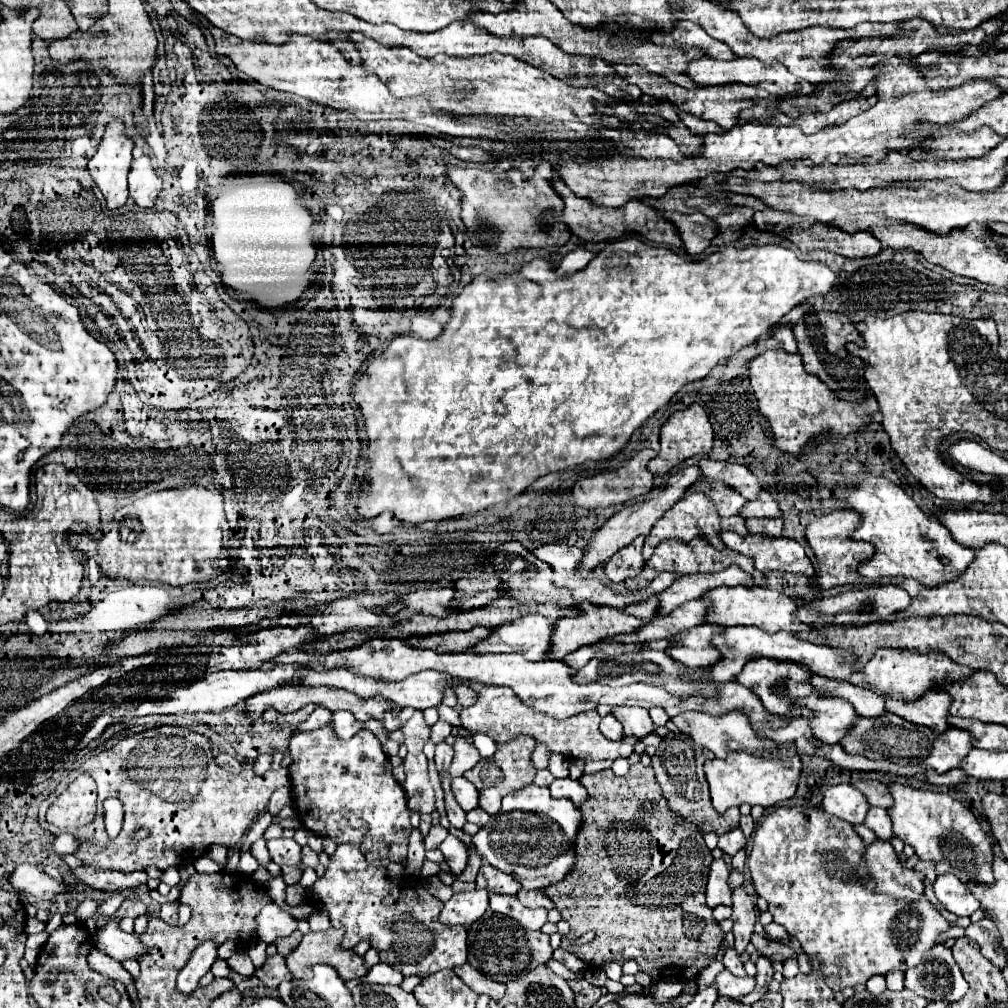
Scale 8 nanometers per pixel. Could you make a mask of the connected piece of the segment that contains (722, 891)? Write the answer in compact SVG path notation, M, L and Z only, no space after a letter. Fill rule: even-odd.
M713 860L707 890L705 890L709 908L715 908L719 904L731 906L731 888L727 884L727 876L729 876L729 870L727 870L725 862L723 860Z

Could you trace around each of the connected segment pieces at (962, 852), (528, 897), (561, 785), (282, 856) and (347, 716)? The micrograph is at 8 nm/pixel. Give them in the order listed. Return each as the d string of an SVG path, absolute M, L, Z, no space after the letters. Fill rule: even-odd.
M891 784L889 792L895 804L887 810L893 820L895 836L915 848L921 860L931 860L937 866L937 874L955 874L961 882L977 882L991 886L993 878L993 838L983 832L979 820L961 802L949 794L917 790L901 784Z
M521 888L519 894L517 894L517 898L519 898L527 908L539 908L539 906L543 906L543 908L551 910L551 908L555 906L545 892L537 892L537 890L535 890L535 892L529 892L529 890Z
M563 778L563 780L555 780L551 786L549 786L553 798L569 798L573 800L577 806L583 804L587 800L587 790L581 786L579 780L571 780L571 778Z
M277 838L267 842L273 862L283 864L299 864L301 862L301 846L293 838Z
M333 712L333 728L341 740L351 740L359 730L363 730L363 722L359 722L351 712Z

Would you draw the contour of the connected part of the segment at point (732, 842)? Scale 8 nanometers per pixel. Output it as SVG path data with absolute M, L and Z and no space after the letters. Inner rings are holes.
M735 828L735 830L731 830L729 834L719 836L719 848L721 848L725 854L729 854L729 856L735 856L735 854L737 854L739 850L743 850L745 846L747 846L747 840L745 840L741 828Z

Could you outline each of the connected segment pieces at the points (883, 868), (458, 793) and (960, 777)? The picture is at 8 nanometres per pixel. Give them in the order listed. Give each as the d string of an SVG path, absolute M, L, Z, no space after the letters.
M877 840L875 844L867 846L865 862L877 882L877 892L893 898L903 898L909 902L919 900L925 888L925 874L913 868L905 868L905 864L899 862L899 856L895 856L897 854L891 842Z
M453 778L451 786L453 786L455 800L459 802L459 806L465 812L471 812L473 808L479 806L479 800L477 800L479 798L479 792L477 792L477 788L469 780L465 780L465 778Z
M929 768L919 770L919 772L923 772L923 774L929 778L931 784L945 784L945 786L955 786L955 784L959 784L959 782L965 782L965 778L967 778L965 772L959 770L959 768L949 770L949 772L945 772L945 774L937 774L935 770L929 770Z

